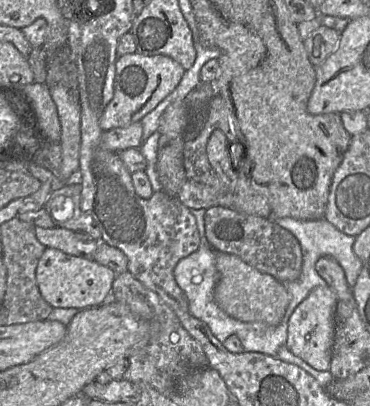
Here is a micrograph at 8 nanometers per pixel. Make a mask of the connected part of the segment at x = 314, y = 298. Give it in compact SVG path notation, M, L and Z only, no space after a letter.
M328 285L315 287L295 308L288 321L286 347L318 371L328 371L330 367L337 302L336 294Z

